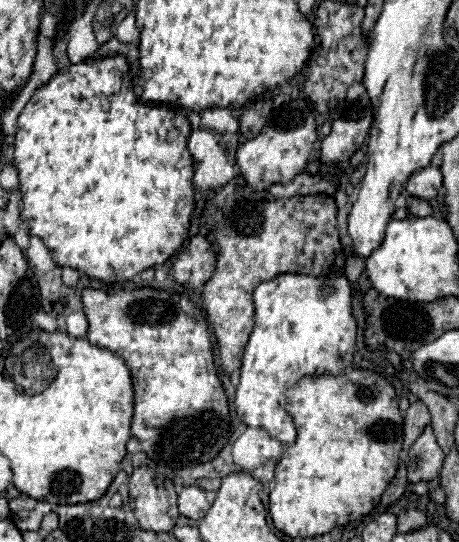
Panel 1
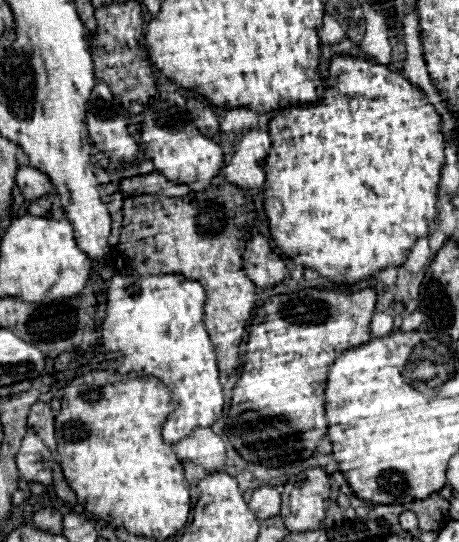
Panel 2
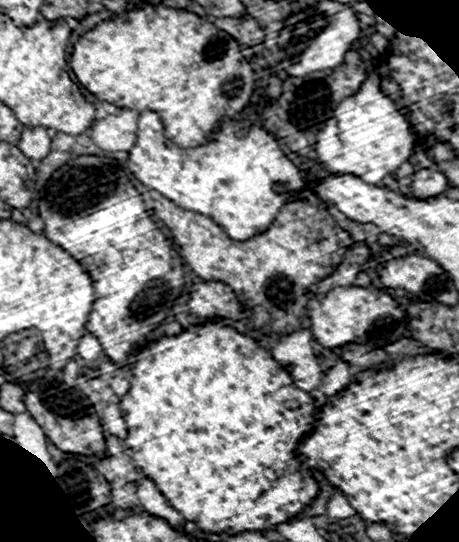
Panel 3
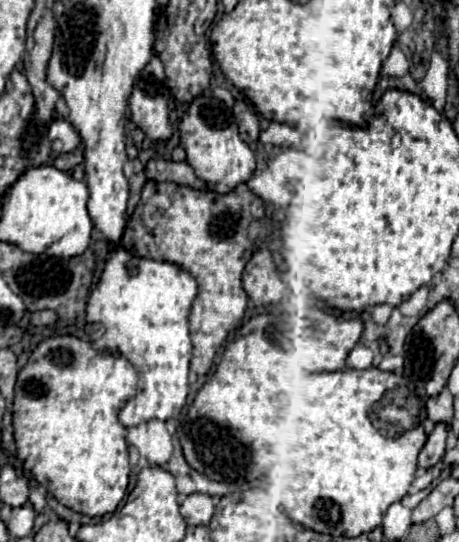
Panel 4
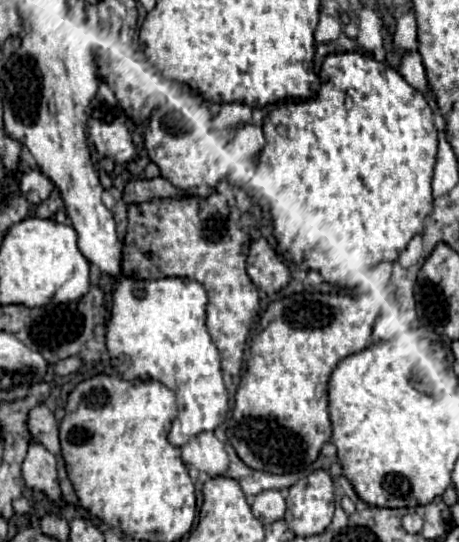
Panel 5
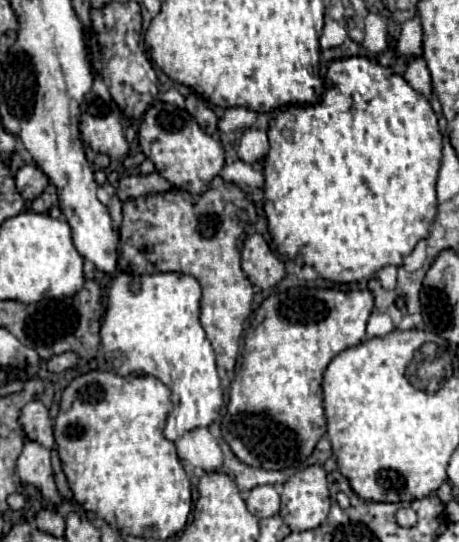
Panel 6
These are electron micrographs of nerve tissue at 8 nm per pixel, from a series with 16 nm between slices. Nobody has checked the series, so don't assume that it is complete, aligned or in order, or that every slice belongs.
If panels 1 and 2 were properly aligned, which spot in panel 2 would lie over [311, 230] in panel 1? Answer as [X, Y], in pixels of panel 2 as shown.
[147, 230]

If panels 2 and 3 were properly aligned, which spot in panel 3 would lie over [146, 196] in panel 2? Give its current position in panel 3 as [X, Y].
[341, 259]

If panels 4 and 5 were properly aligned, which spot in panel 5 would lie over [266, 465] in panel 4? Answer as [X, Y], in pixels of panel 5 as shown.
[319, 445]

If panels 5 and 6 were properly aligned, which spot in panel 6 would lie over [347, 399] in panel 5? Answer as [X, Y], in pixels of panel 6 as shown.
[342, 394]

